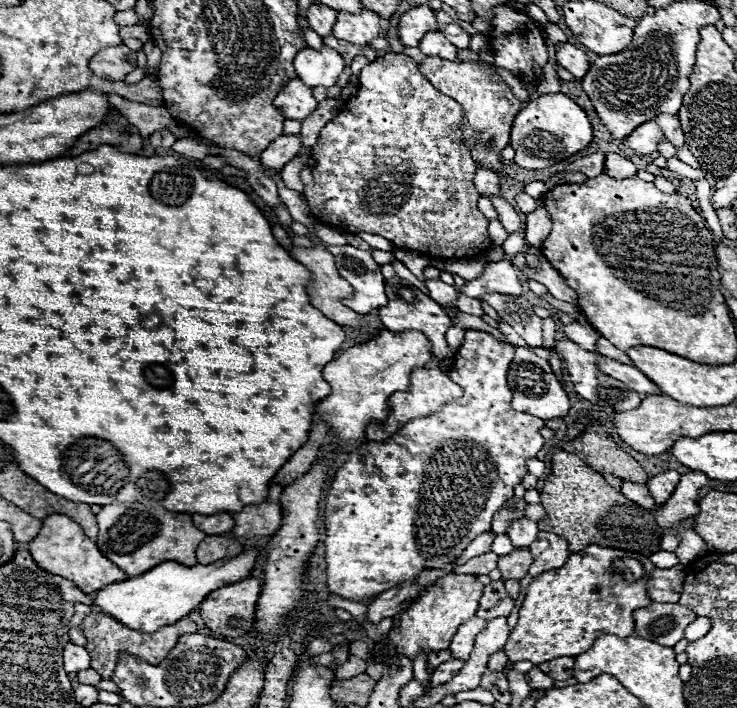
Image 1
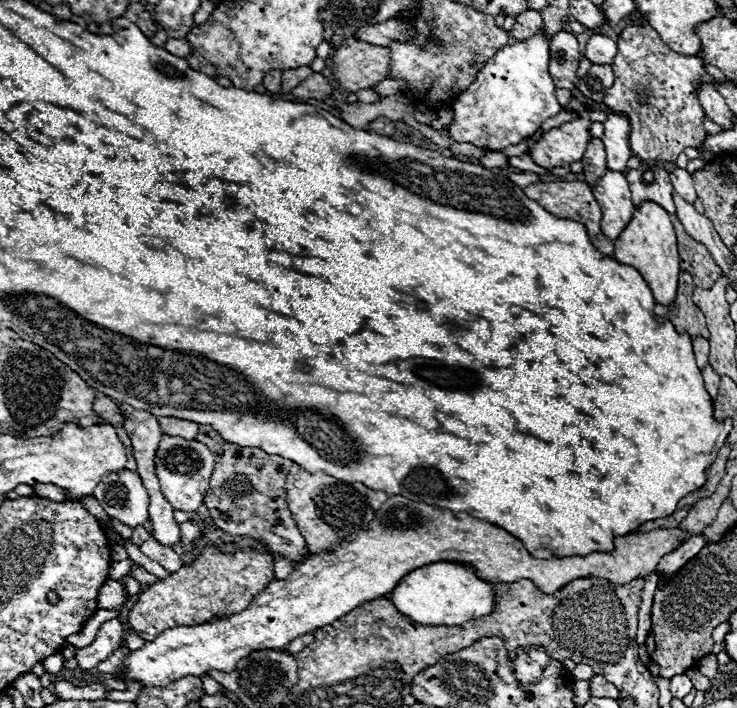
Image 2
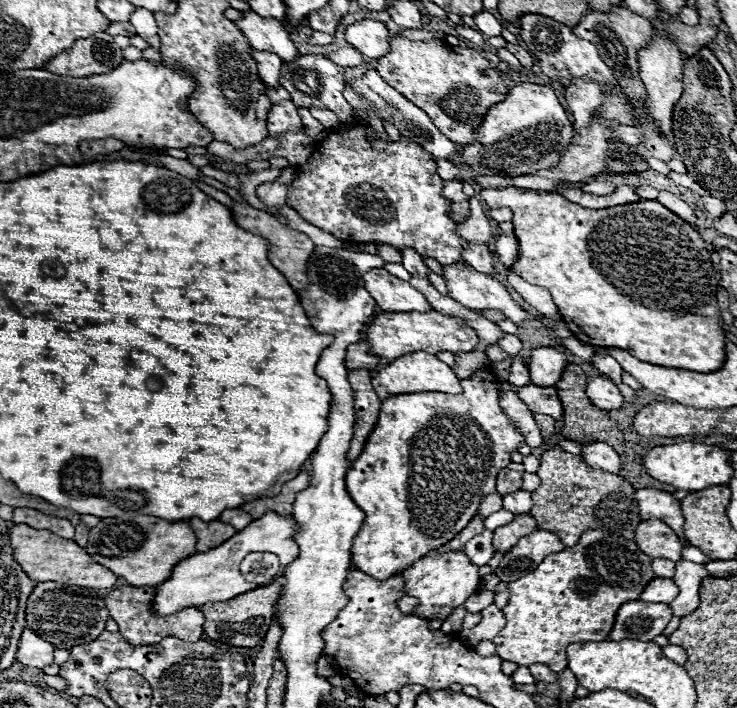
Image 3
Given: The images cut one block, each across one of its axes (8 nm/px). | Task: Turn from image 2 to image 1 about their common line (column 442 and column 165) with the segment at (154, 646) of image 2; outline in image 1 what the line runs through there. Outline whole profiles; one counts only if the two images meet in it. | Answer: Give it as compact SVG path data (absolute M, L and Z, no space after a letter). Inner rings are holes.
M112 504L112 506L102 506L102 510L96 514L96 522L100 528L100 534L96 538L96 544L100 552L114 562L120 570L124 570L130 578L140 576L148 572L150 568L166 562L166 560L176 560L184 566L194 566L196 564L196 548L204 540L204 532L198 530L192 524L192 518L182 512L168 512L164 508L146 508L144 504Z

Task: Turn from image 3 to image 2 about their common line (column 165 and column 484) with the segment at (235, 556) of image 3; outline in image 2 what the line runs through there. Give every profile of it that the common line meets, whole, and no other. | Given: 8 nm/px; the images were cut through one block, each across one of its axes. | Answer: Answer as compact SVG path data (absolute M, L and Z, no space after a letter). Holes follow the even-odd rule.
M428 564L400 580L388 600L398 608L398 612L422 626L462 626L468 620L490 614L494 608L494 588L492 584L482 582L468 566Z

